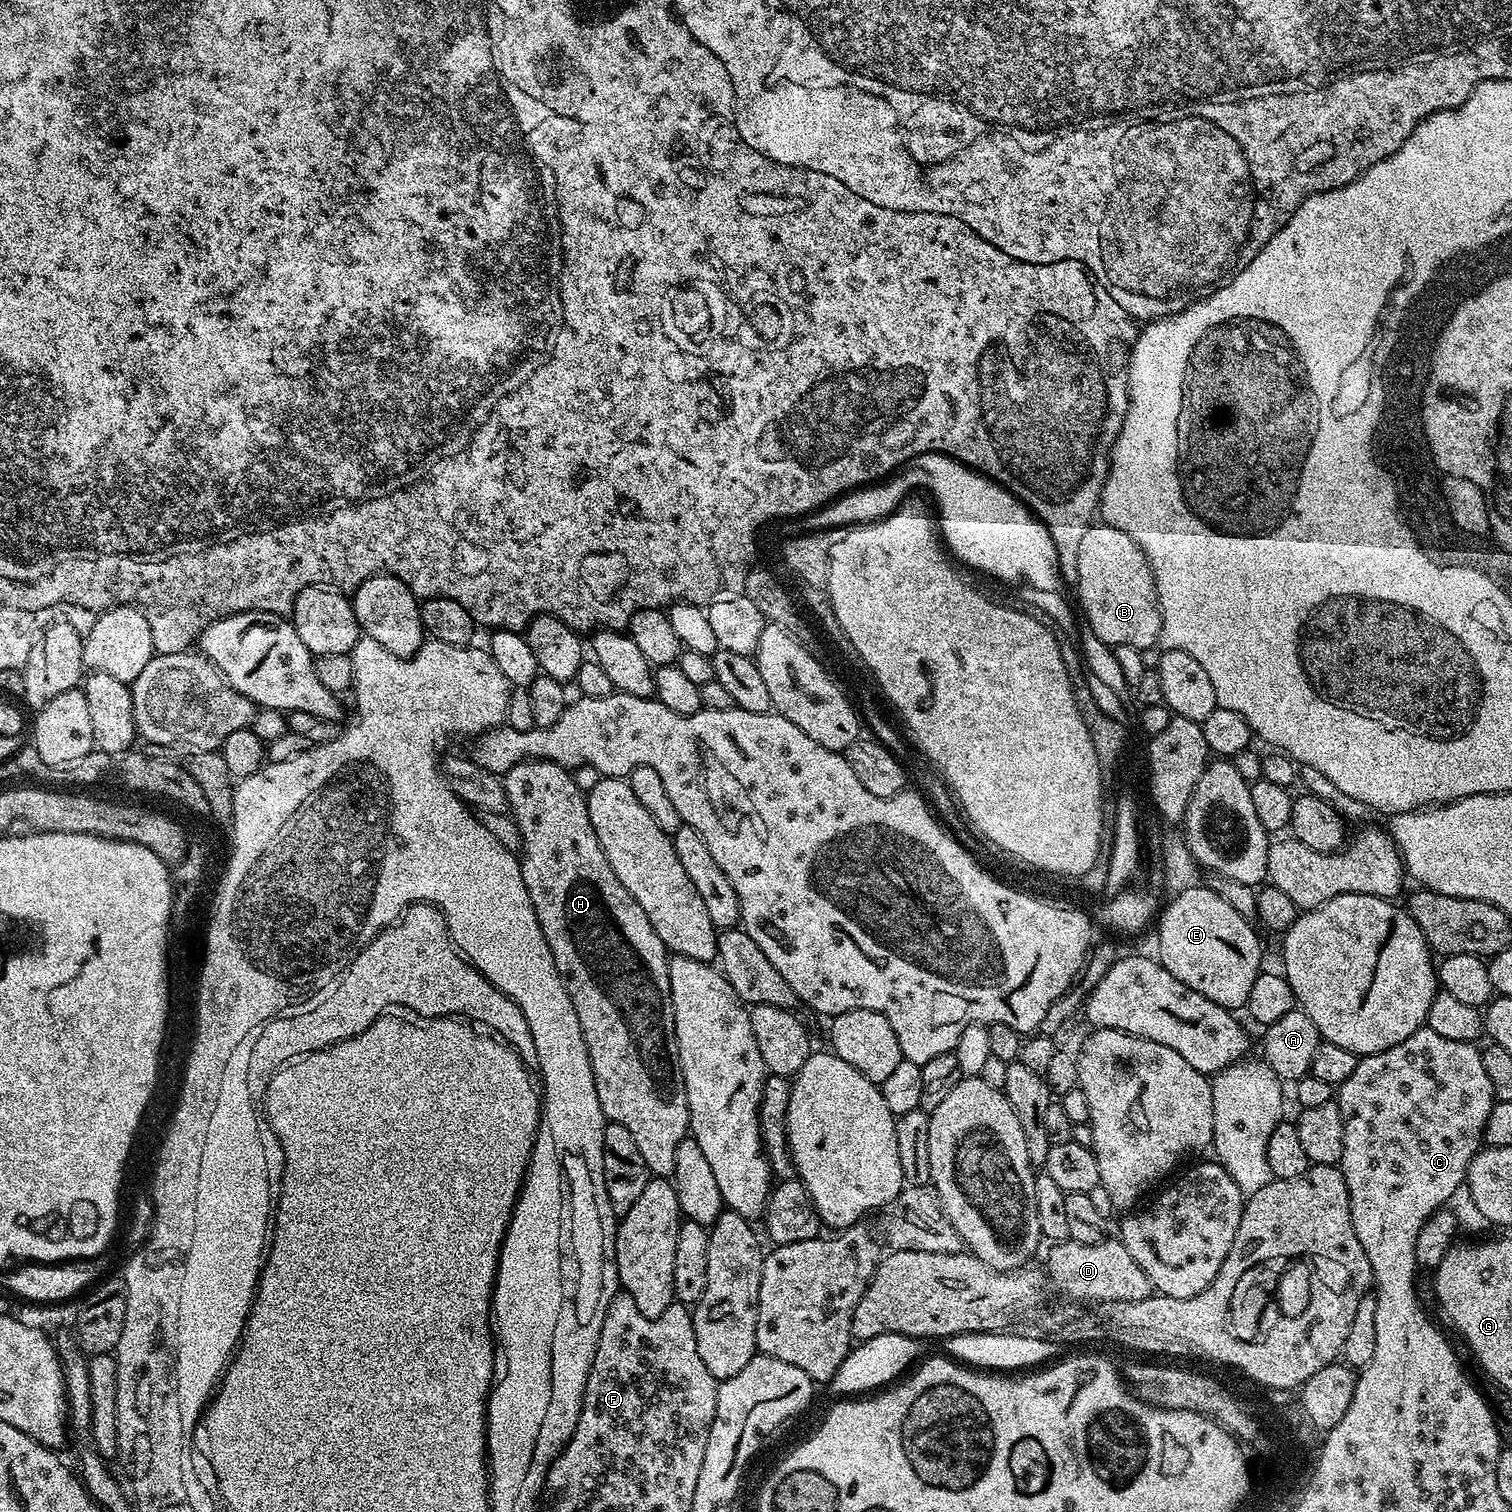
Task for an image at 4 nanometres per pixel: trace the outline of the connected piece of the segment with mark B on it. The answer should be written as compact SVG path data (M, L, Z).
M1103 522L1093 523L1082 534L1082 543L1078 549L1078 578L1074 591L1080 595L1080 608L1084 611L1087 627L1092 628L1094 634L1102 642L1118 646L1134 646L1141 650L1156 648L1160 643L1162 630L1162 614L1158 602L1158 590L1154 582L1154 574L1150 570L1150 562L1144 556L1144 551L1130 538L1130 534L1119 532L1117 528Z

